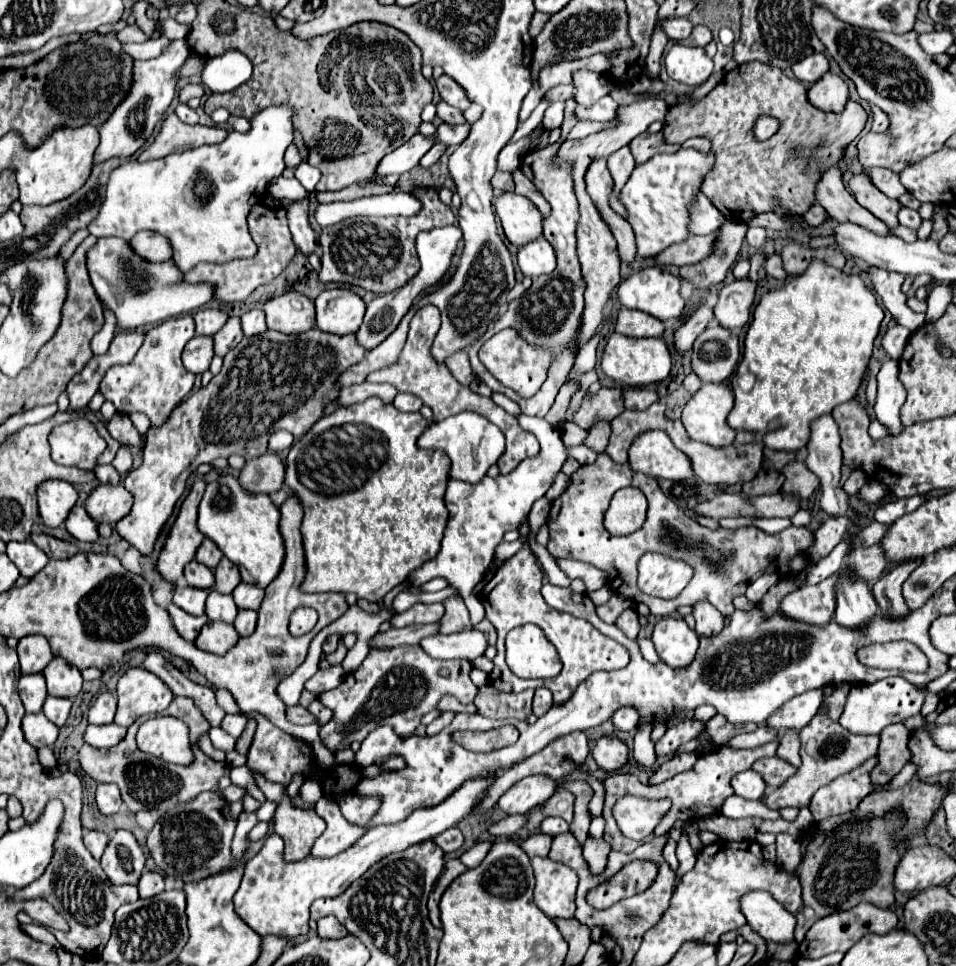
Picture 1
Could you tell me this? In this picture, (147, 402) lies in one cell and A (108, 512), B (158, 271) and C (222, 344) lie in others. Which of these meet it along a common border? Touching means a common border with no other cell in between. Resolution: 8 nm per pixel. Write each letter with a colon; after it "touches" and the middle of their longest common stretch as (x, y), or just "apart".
A: apart
B: touches (174, 316)
C: apart

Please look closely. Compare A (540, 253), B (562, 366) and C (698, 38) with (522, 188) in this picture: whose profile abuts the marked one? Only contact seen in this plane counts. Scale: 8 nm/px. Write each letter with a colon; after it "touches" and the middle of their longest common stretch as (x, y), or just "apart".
A: apart
B: touches (538, 190)
C: apart

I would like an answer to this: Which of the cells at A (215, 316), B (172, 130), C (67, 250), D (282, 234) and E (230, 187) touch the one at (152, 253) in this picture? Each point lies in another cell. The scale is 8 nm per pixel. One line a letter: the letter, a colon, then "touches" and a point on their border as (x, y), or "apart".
A: apart
B: apart
C: apart
D: apart
E: touches (157, 234)

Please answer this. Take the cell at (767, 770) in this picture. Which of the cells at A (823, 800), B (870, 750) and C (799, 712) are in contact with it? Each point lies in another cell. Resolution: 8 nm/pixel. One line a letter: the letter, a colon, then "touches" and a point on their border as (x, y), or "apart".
A: apart
B: touches (785, 781)
C: apart

